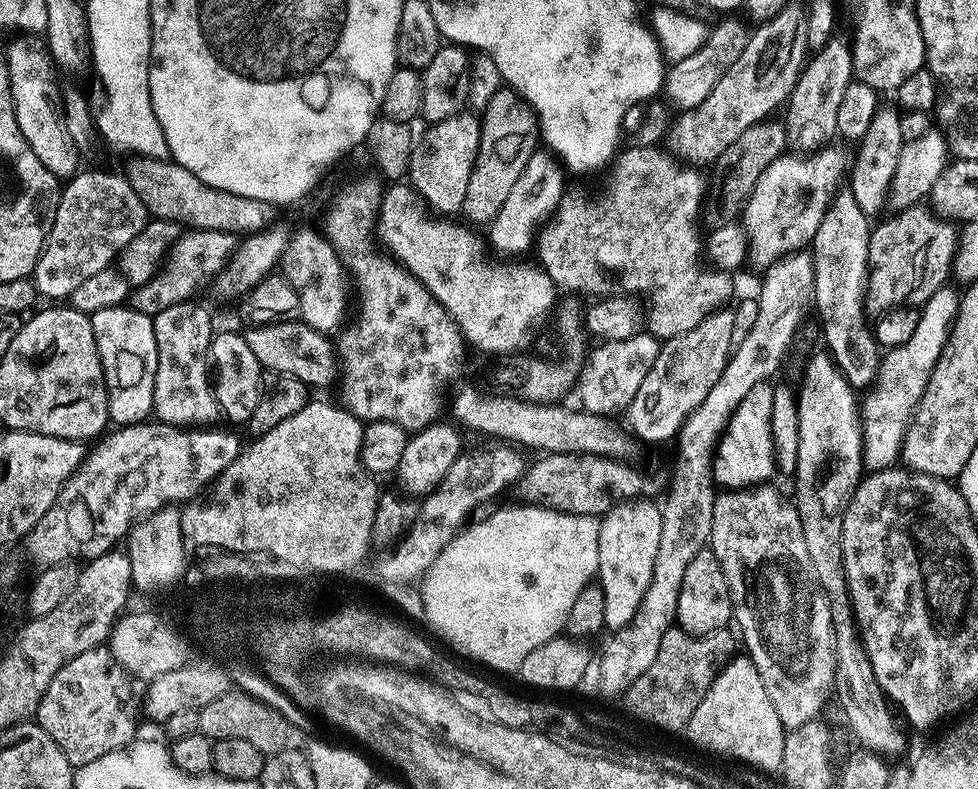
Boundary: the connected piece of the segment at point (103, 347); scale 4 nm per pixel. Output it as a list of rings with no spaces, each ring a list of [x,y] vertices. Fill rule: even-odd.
[[[129,306],[107,308],[91,313],[92,329],[108,387],[108,418],[113,425],[145,423],[153,415],[152,399],[158,374],[158,342],[154,338],[153,317],[133,311]]]

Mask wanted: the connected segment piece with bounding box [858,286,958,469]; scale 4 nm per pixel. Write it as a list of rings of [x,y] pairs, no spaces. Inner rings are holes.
[[[946,286],[941,287],[923,304],[914,338],[910,338],[910,342],[906,342],[901,348],[887,349],[880,357],[880,369],[876,371],[876,378],[867,389],[868,397],[865,400],[863,397],[858,408],[862,433],[862,464],[865,469],[870,466],[887,466],[891,469],[895,460],[901,459],[904,434],[948,340],[948,329],[956,318],[958,298],[948,289]]]

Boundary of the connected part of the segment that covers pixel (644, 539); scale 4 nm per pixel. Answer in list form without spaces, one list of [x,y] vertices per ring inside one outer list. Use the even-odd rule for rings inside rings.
[[[628,498],[623,503],[614,503],[608,515],[603,517],[602,530],[598,534],[598,558],[602,565],[602,576],[604,572],[602,584],[606,590],[604,628],[608,630],[624,628],[628,625],[628,621],[634,618],[636,606],[644,597],[644,589],[650,586],[652,563],[654,558],[658,558],[658,546],[662,539],[660,505],[656,502],[652,505],[650,501],[640,499]]]

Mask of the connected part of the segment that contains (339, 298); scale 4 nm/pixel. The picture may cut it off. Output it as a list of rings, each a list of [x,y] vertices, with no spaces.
[[[289,229],[277,265],[282,278],[299,293],[299,319],[309,328],[325,334],[332,328],[337,329],[344,310],[344,267],[332,244],[319,231]]]

